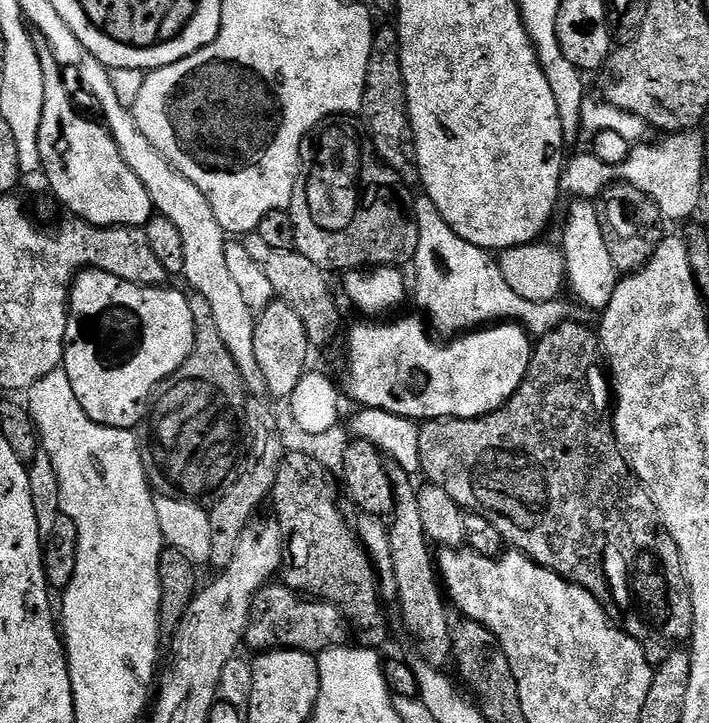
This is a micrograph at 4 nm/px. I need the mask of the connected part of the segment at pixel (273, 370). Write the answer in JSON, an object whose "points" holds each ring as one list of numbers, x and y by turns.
{"points":[[273,300,270,307,259,313,254,330,254,350,268,387,267,395,291,398,298,382,302,382,305,372,310,368,308,364,310,345,304,320,298,318,298,314,294,314,294,310,286,306,286,302]]}

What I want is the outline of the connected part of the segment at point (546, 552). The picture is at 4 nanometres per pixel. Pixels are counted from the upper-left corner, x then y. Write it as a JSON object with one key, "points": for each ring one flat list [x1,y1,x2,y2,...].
{"points":[[569,318,557,326,553,332,539,337,522,386,518,386,516,393,496,412,491,412,488,416,479,416,473,420,429,420,421,423,418,440,420,472,428,475,427,483,438,484,444,488,446,494,450,494,450,498,454,498,454,502,461,508,479,509,485,518,496,527,498,534,502,534,504,541,515,551,523,552,534,563,549,568,552,572,558,573,564,579,570,580,582,588,587,588,613,613,620,612,624,608,624,621,622,621,624,631,635,638,644,647,645,654,652,658,655,657,656,648,661,648,661,653,667,654,689,643,692,635,692,589,688,586,678,546,674,542,674,538,670,538,670,534,658,514,658,506,654,506,651,494,637,480,632,468,626,462,626,458,620,453,620,447,616,441,616,431,612,428,614,392,610,387,610,376,606,371,606,361,597,329,595,327,587,328,584,324,575,324,574,320]]}

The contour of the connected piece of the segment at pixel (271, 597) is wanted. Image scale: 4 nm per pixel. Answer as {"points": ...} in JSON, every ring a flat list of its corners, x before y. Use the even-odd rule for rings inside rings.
{"points":[[273,582,256,595,256,602,252,605,252,620,248,624,246,644,247,647,252,647,253,653,256,654,270,652,277,648,319,654,331,648,345,647,349,643,348,632,350,636,350,621,338,606,334,606,328,600,311,599,295,592,292,588,287,588,283,582]]}

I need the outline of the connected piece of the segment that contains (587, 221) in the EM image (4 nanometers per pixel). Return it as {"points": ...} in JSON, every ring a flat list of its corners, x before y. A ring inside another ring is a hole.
{"points":[[577,199,568,212,564,236,560,241,563,254,568,260,569,287,581,302,596,312,602,312,613,297,620,281,620,273,610,255,610,242,603,226,601,213,595,203]]}

